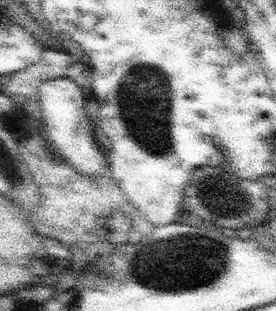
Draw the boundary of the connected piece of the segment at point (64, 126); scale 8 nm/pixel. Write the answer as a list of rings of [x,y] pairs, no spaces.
[[[67,75],[42,83],[39,104],[43,130],[48,142],[59,151],[65,161],[74,165],[76,171],[90,177],[104,177],[107,172],[110,174],[110,160],[94,138],[94,126],[85,106],[87,100],[76,81]]]

